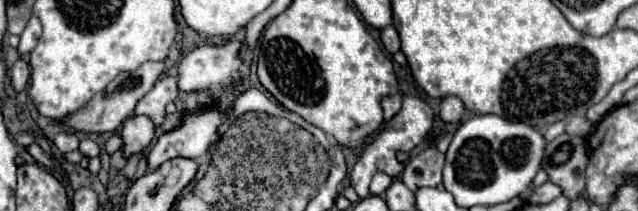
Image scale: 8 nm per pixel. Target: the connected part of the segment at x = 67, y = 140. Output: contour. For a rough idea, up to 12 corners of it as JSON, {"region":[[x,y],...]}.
{"region":[[71,132],[55,136],[59,152],[77,150],[79,138]]}

